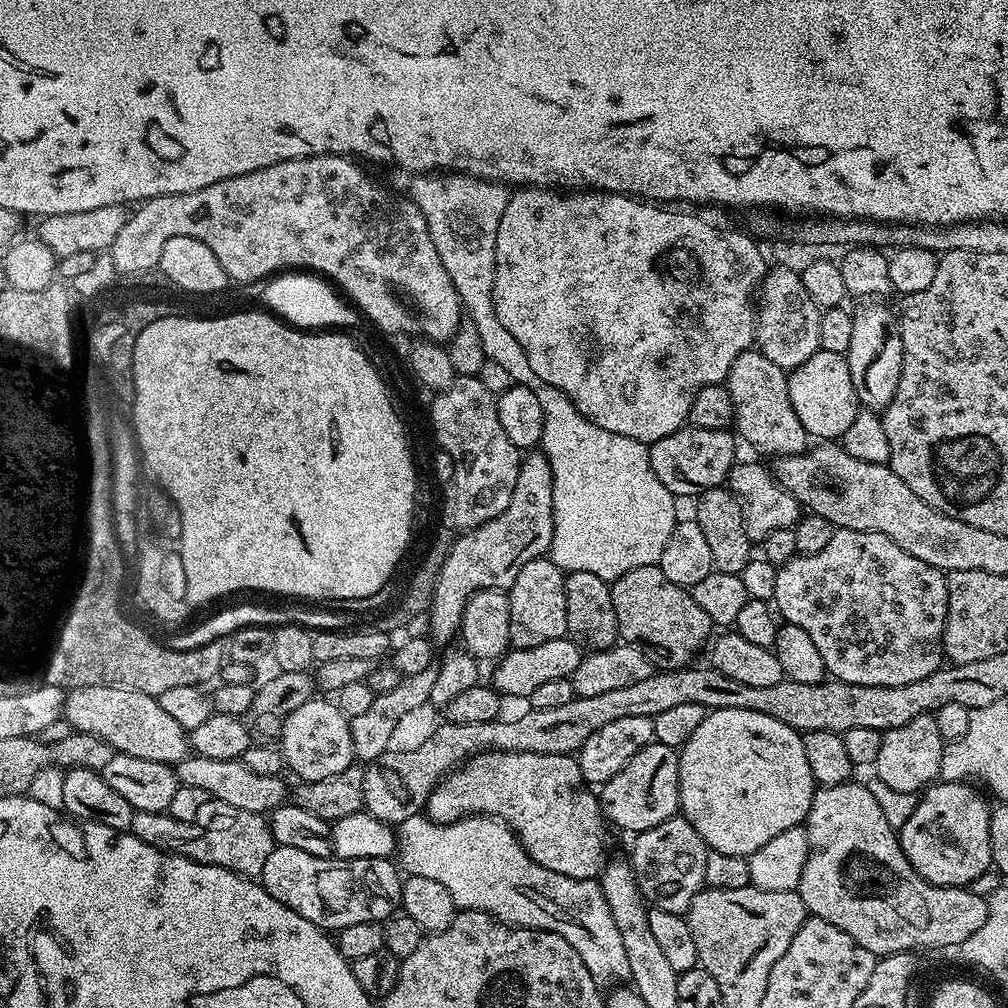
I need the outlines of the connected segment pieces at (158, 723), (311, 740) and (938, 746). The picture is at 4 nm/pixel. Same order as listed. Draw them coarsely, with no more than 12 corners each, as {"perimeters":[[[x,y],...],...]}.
{"perimeters":[[[114,686],[71,689],[72,730],[116,752],[174,766],[186,729],[157,697]],[[302,702],[278,733],[287,771],[329,779],[354,764],[350,721]],[[925,714],[883,733],[874,771],[890,791],[939,777],[946,737]]]}

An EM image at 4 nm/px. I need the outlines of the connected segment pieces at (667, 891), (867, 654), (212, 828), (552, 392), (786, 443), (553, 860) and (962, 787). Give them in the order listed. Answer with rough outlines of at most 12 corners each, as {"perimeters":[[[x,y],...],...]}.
{"perimeters":[[[683,815],[635,833],[652,908],[687,913],[705,887],[704,839]],[[836,528],[772,600],[827,675],[906,686],[945,663],[948,577]],[[220,806],[200,828],[133,811],[133,836],[259,878],[274,847],[261,813]],[[416,174],[407,195],[482,342],[542,402],[550,559],[609,582],[659,565],[678,500],[649,445],[542,382],[492,291],[509,189]],[[758,350],[726,387],[743,443],[769,458],[809,447],[785,369]],[[480,752],[441,779],[438,824],[491,814],[538,866],[604,871],[575,755]],[[936,782],[899,825],[905,858],[939,888],[993,867],[992,808]]]}

